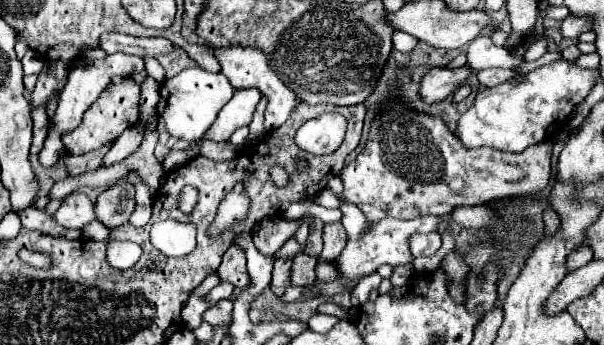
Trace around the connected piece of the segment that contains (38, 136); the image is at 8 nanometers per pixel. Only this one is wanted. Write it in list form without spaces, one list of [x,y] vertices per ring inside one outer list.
[[[37,106],[31,110],[31,118],[33,118],[33,146],[31,146],[31,154],[41,152],[43,142],[47,138],[47,126],[49,126],[49,118],[45,114],[45,106]]]

